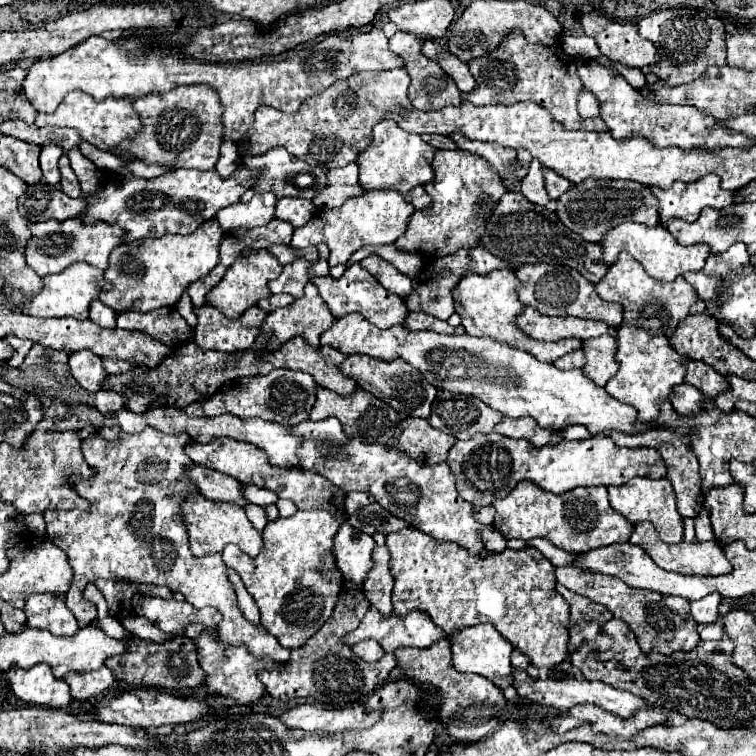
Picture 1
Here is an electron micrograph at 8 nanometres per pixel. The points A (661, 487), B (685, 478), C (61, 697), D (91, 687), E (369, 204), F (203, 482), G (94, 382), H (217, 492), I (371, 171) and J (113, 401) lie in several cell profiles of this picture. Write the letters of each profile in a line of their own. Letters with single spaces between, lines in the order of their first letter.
A
B
C
D
E
F H
G
I
J

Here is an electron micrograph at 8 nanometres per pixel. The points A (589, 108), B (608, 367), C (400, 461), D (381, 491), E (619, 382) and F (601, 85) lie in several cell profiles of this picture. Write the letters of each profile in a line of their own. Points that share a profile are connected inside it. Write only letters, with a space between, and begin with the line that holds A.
A
B
C D
E
F

